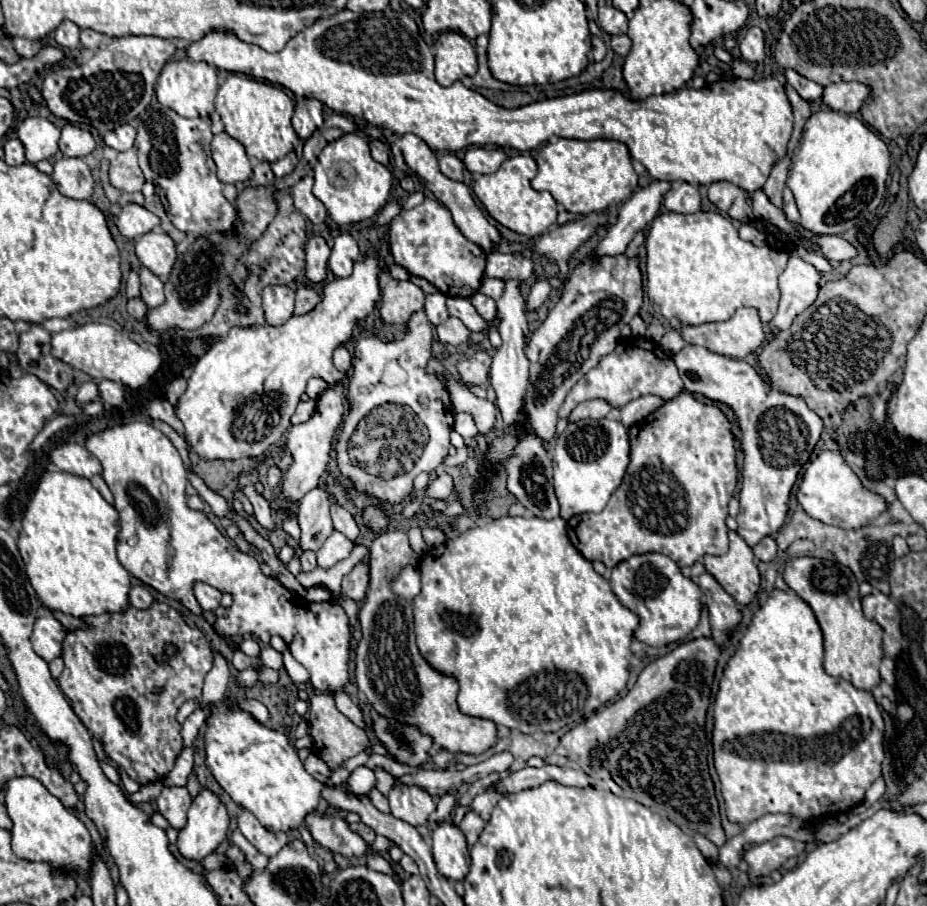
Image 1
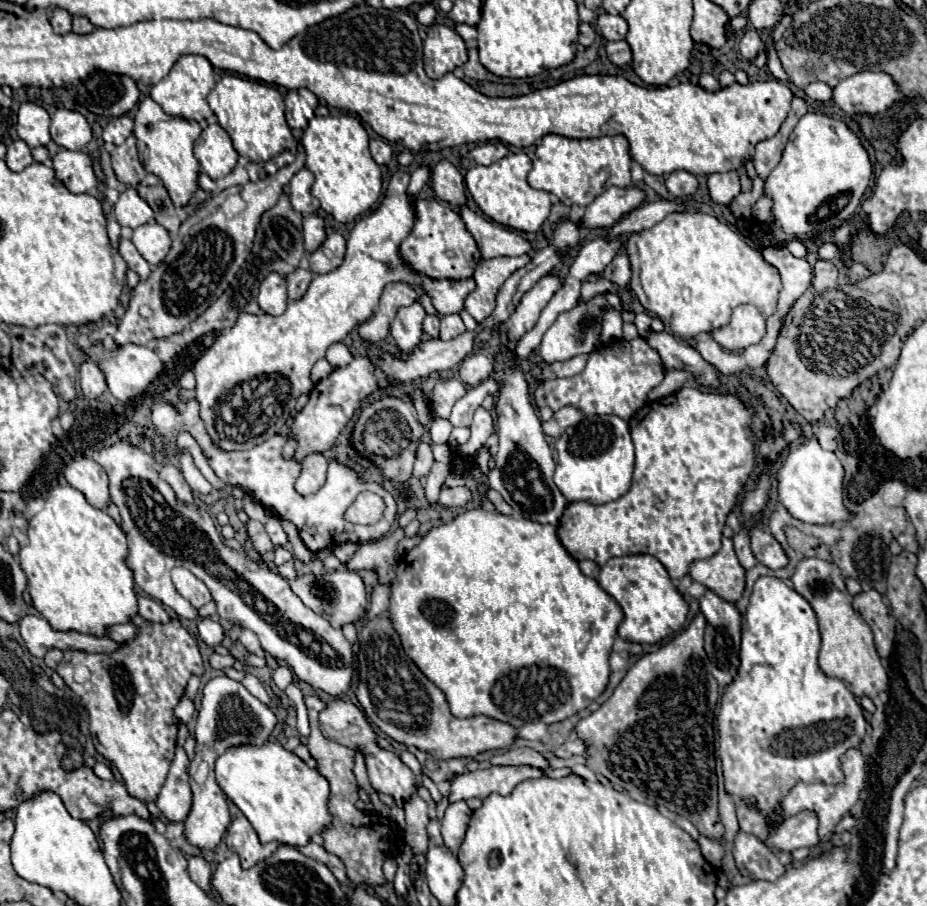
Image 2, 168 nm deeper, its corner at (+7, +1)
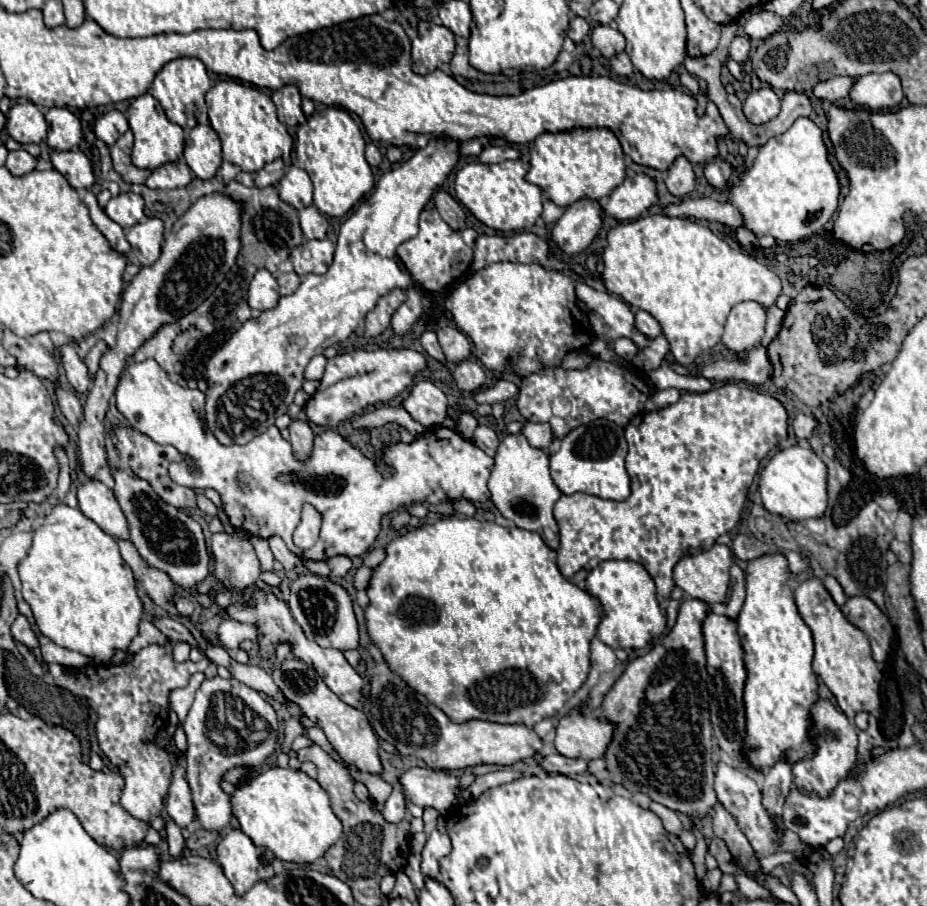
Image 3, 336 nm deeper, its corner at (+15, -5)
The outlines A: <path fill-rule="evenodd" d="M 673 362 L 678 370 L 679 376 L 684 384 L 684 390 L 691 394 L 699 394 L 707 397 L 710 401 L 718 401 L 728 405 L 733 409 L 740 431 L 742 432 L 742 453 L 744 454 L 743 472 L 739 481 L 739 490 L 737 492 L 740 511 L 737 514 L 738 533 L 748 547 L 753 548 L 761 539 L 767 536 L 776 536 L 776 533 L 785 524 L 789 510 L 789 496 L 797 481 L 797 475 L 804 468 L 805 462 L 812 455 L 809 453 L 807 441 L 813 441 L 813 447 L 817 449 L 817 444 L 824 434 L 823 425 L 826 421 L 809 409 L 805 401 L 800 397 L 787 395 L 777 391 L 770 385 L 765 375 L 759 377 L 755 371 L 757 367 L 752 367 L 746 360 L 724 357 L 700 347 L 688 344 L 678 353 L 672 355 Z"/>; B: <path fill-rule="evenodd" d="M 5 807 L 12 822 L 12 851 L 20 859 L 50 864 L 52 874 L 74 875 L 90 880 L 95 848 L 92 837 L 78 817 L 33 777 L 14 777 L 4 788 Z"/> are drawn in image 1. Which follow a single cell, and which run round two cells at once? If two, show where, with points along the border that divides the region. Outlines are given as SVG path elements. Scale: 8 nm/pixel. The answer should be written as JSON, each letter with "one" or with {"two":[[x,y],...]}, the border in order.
{"A":"one","B":"one"}

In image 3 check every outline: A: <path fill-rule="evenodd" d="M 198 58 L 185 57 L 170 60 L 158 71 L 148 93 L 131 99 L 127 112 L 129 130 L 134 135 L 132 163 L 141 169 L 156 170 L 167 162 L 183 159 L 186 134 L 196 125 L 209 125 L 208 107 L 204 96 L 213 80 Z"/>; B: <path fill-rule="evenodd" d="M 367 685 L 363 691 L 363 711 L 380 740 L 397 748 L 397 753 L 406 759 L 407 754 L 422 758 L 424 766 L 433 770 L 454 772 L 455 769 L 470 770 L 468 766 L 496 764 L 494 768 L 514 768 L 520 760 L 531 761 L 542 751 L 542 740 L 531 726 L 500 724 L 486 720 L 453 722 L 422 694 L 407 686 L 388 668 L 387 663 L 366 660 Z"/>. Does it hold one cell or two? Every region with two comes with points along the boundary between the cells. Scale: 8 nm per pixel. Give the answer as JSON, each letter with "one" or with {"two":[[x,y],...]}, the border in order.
{"A":{"two":[[149,90],[167,116],[186,133]]},"B":"one"}

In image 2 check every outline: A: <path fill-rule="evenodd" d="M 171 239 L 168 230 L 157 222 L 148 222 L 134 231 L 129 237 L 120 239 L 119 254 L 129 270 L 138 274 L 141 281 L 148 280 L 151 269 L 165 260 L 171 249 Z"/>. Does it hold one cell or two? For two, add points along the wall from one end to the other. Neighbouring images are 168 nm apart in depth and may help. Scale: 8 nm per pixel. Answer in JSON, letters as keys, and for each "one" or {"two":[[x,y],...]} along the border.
{"A":{"two":[[129,236],[131,243],[152,267]]}}

